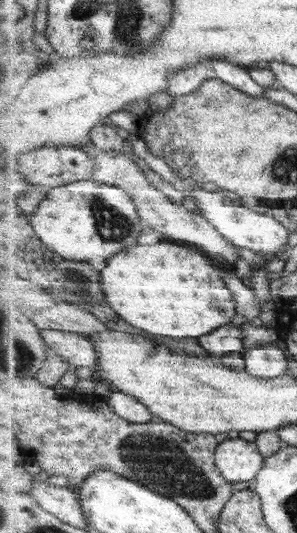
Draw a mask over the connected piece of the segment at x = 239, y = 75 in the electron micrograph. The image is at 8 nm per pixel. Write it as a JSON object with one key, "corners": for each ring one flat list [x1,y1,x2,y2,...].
{"corners":[[209,59,208,61,215,69,216,78,223,80,226,84,231,84,233,88,237,88,249,96,263,98,265,87,253,80,248,68,223,59]]}

